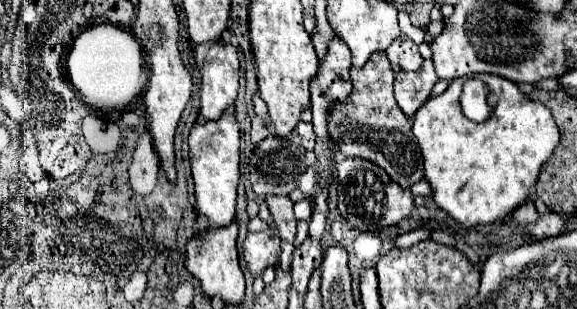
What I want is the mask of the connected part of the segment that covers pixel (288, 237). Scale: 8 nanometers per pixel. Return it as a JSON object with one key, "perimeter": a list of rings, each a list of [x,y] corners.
{"perimeter":[[[271,195],[265,199],[271,211],[271,217],[281,233],[281,257],[279,263],[283,267],[291,265],[291,255],[295,251],[295,235],[297,235],[297,219],[293,215],[293,201],[287,195]]]}

